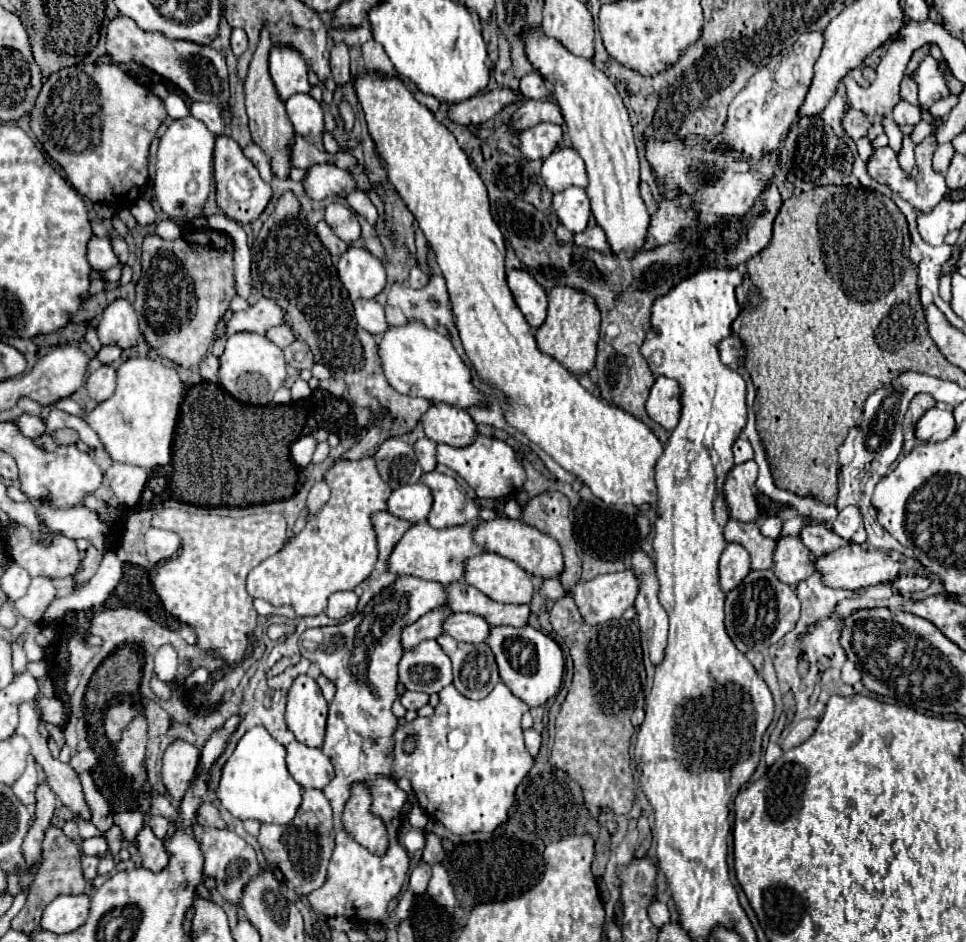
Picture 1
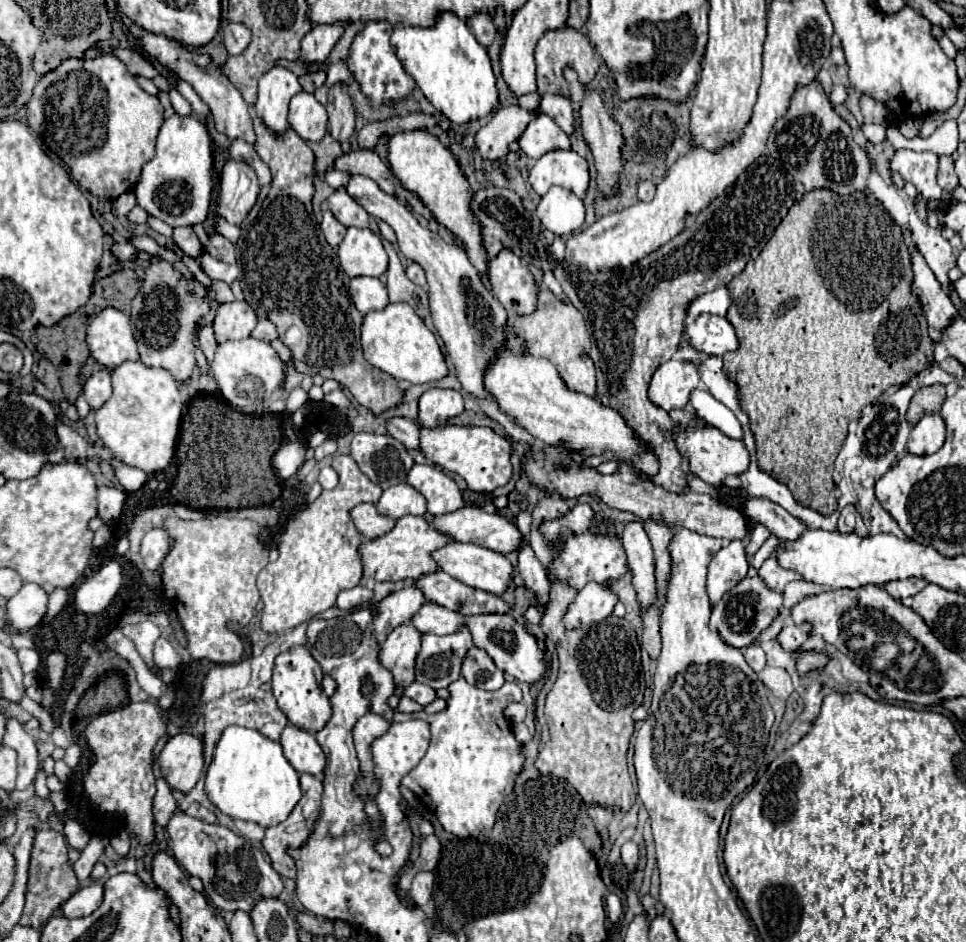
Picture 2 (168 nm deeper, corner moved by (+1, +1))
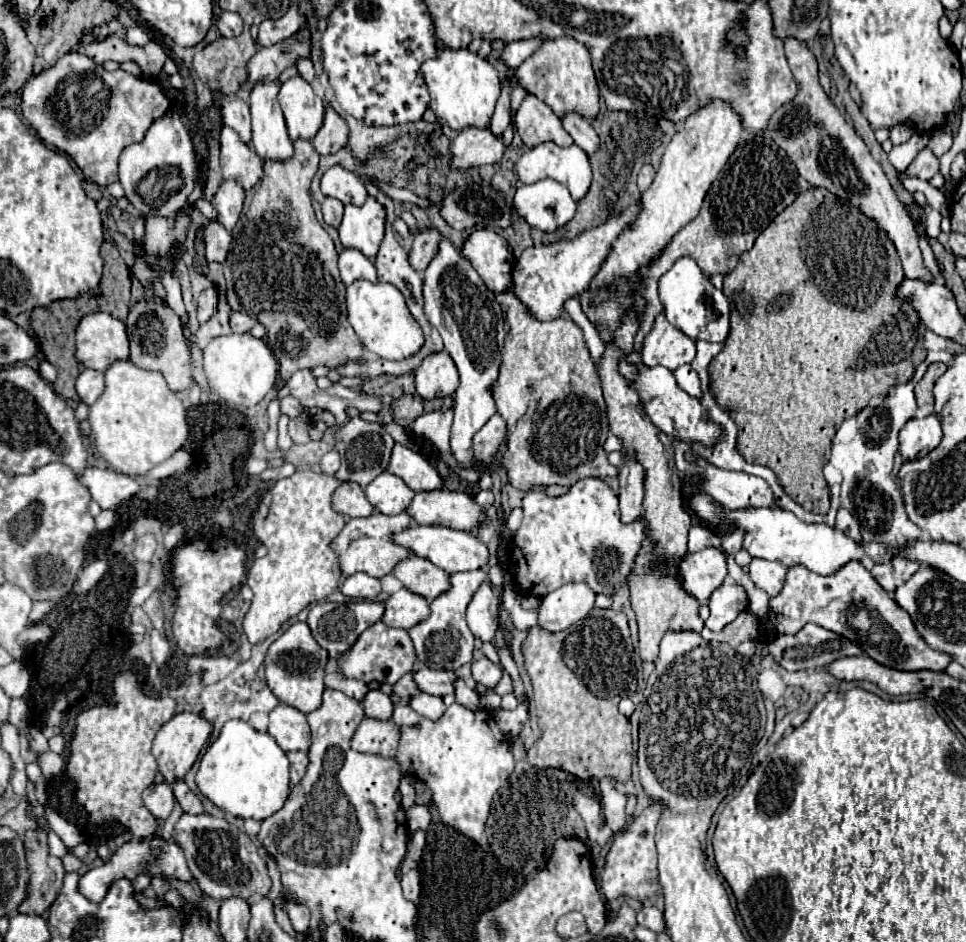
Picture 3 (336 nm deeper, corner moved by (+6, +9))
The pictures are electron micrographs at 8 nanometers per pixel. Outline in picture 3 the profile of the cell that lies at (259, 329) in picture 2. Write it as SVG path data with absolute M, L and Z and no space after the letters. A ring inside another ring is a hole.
M232 312L232 316L230 316L230 326L234 332L250 332L256 324L258 324L258 320L248 316L246 312Z

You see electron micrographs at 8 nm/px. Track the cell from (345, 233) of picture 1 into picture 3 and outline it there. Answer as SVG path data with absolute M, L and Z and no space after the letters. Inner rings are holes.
M332 166L330 170L324 172L320 188L322 188L324 196L338 198L344 206L346 204L362 206L362 202L366 202L366 198L368 198L362 178L340 166Z

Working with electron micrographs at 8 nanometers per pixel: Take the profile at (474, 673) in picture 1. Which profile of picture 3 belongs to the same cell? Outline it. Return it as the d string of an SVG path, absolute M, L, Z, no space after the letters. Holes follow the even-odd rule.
M482 658L482 660L472 662L472 676L474 676L476 682L492 688L502 678L502 668L498 664L490 662L488 658Z

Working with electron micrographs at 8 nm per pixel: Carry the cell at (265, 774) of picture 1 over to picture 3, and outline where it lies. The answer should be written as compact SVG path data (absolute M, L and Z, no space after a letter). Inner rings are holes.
M228 720L214 744L208 746L196 772L200 792L220 810L240 818L266 820L276 814L290 796L290 764L276 740L258 732L244 720Z

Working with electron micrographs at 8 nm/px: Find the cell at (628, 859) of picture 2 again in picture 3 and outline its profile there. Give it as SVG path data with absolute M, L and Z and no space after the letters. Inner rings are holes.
M602 780L600 788L602 788L602 810L606 816L606 824L614 832L620 832L626 826L626 814L624 814L626 796L620 794L610 780Z

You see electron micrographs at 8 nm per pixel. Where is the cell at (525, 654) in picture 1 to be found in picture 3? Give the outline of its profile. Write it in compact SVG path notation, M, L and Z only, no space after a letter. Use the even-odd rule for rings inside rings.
M486 582L480 584L472 596L472 602L466 610L466 620L474 638L482 642L494 642L498 632L498 600Z

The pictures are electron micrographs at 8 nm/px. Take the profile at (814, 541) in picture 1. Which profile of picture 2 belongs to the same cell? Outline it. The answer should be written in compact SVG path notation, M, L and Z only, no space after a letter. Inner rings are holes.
M743 496L743 512L745 516L755 522L763 524L771 534L775 534L781 540L799 538L799 534L805 530L803 522L799 518L791 516L785 508L779 504L767 500L767 498L755 498L755 496Z

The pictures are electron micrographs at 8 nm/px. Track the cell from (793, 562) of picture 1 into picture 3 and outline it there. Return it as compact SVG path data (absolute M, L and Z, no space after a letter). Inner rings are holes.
M754 558L750 562L750 578L752 582L762 588L768 596L776 596L786 580L786 566L780 562L770 562L770 560L762 560L762 558Z

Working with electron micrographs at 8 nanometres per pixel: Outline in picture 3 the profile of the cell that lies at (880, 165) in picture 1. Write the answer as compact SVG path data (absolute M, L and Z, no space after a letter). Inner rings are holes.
M932 212L926 218L926 236L938 238L938 234L940 234L940 212Z

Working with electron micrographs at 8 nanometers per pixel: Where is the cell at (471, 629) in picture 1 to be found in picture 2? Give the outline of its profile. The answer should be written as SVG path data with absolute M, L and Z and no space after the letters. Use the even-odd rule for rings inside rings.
M425 602L409 620L409 624L421 634L453 634L463 622L465 618L461 614L455 614L433 602Z

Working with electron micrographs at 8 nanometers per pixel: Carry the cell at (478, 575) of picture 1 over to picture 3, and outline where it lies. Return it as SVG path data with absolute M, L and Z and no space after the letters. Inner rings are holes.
M414 524L412 528L396 534L394 542L400 544L400 546L410 548L416 556L430 560L432 564L446 570L448 574L480 570L480 568L484 568L488 564L486 544L482 544L470 532L460 532L460 530L454 530L454 528L446 528L446 526L418 526L418 524Z

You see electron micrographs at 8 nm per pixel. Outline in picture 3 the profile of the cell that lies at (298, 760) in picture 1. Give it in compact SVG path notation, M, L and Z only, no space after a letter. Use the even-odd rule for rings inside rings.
M278 704L270 712L268 734L276 738L278 746L284 752L294 752L294 750L308 752L310 748L310 728L306 716L292 706Z

